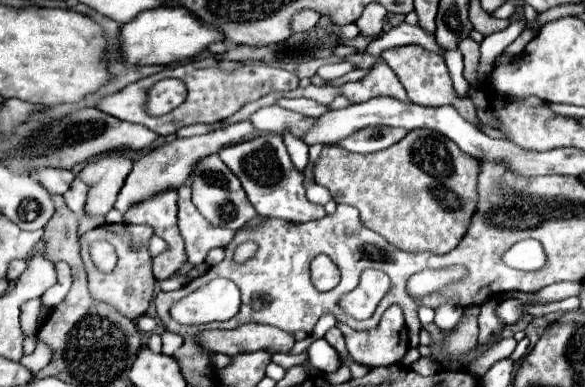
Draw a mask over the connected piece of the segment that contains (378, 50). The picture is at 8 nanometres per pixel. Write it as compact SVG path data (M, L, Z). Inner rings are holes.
M400 24L392 30L388 30L386 34L378 36L376 40L372 40L366 48L366 54L372 54L372 56L380 56L386 48L394 48L394 46L404 46L404 44L418 44L430 52L442 52L442 48L436 44L434 36L424 32L424 28L420 28L418 24L412 26L412 24Z

